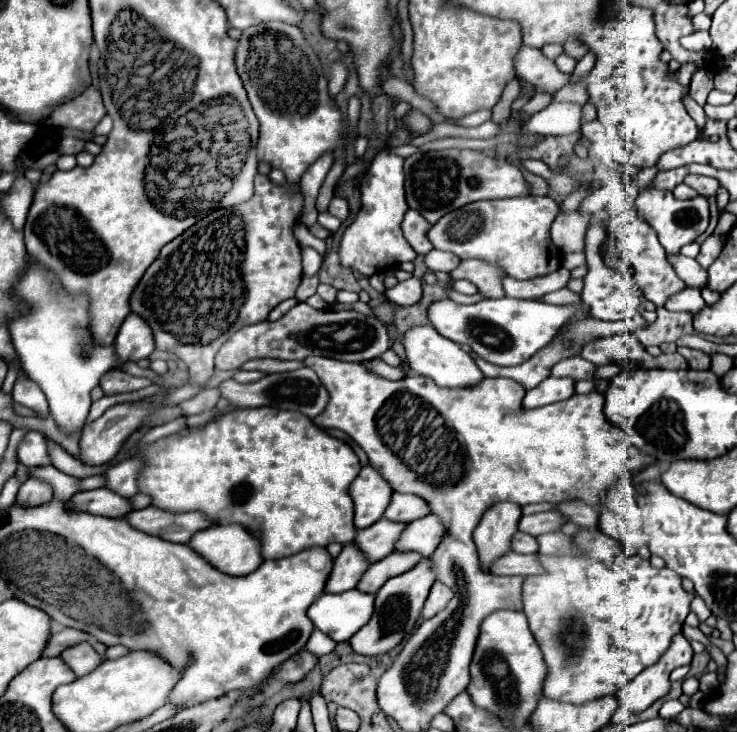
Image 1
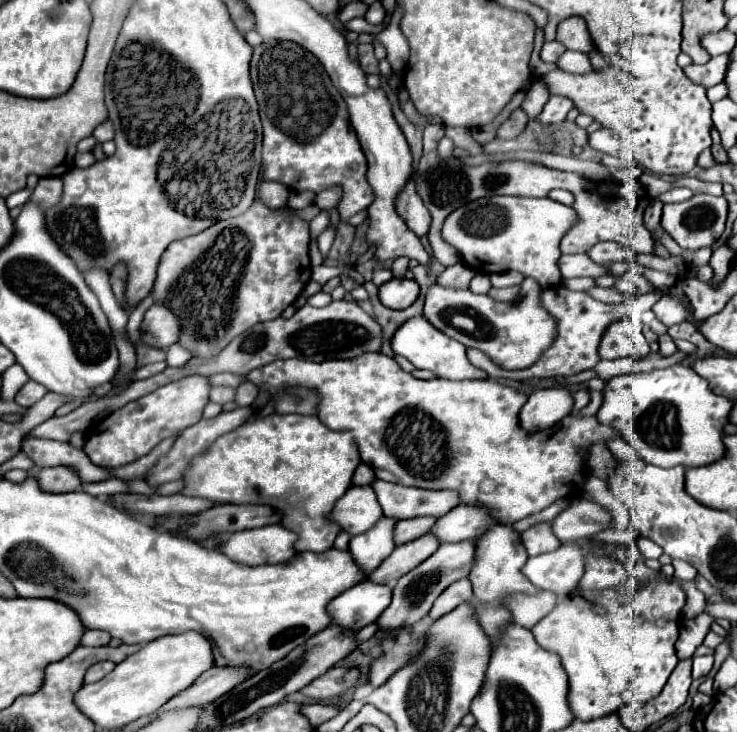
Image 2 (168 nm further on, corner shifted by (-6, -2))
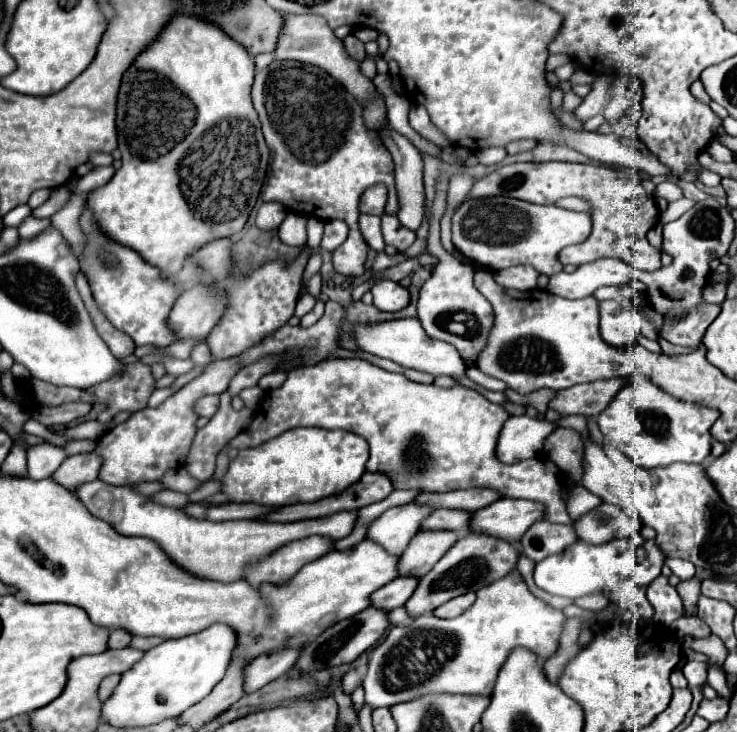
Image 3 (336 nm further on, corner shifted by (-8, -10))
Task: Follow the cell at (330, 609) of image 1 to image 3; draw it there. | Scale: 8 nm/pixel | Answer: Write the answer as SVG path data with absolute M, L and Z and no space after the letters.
M396 578L392 582L388 582L386 586L378 588L372 596L370 596L370 606L378 608L378 610L394 610L398 606L404 606L404 602L410 598L410 594L414 592L418 580L416 578Z

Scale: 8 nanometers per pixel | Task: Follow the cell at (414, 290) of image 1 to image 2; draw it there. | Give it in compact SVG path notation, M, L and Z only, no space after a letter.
M392 278L378 286L378 298L386 308L404 310L418 298L418 284L408 278Z

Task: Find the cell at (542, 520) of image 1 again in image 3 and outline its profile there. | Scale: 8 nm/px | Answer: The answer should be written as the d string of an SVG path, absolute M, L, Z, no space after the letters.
M602 502L594 510L580 516L574 524L576 536L588 544L602 544L612 538L630 538L640 530L640 522L634 516L628 516L618 506L610 506Z

